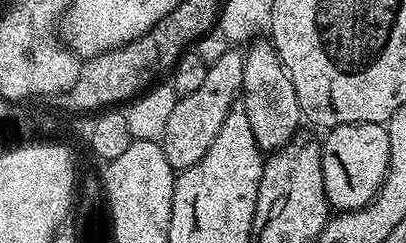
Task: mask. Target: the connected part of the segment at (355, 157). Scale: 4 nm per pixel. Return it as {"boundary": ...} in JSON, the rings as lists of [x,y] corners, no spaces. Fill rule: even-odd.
{"boundary":[[[355,122],[331,127],[322,138],[322,180],[328,205],[333,211],[363,210],[371,204],[388,175],[390,136],[387,125],[379,122]]]}

